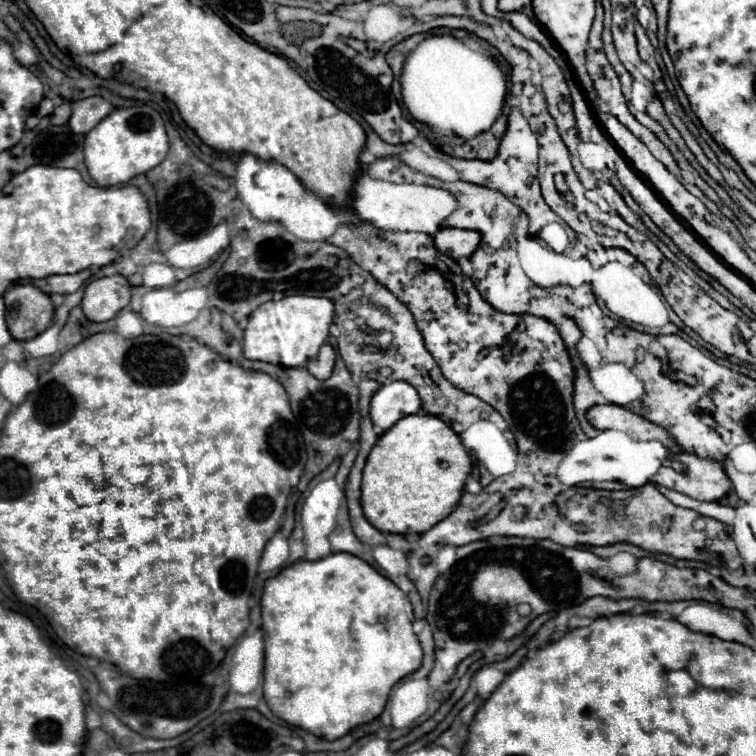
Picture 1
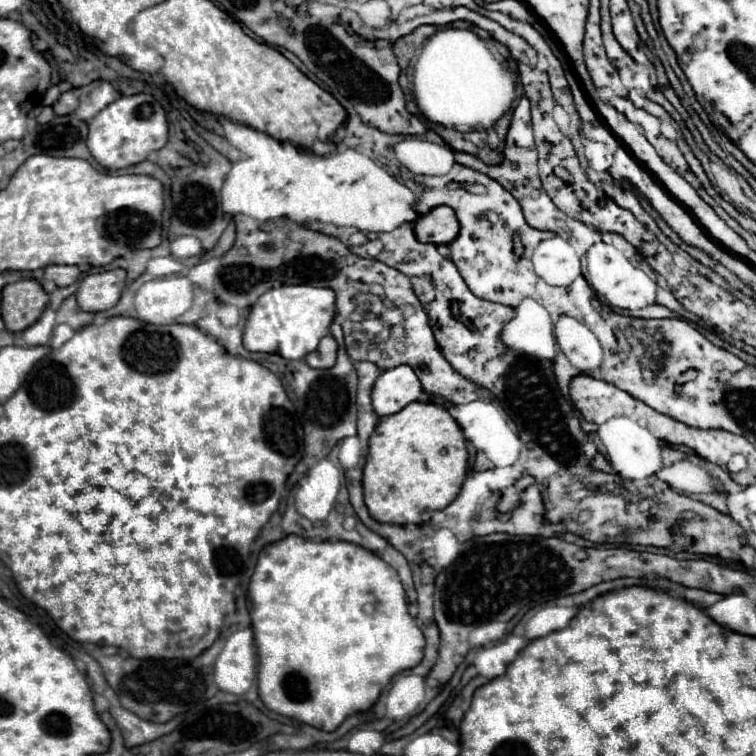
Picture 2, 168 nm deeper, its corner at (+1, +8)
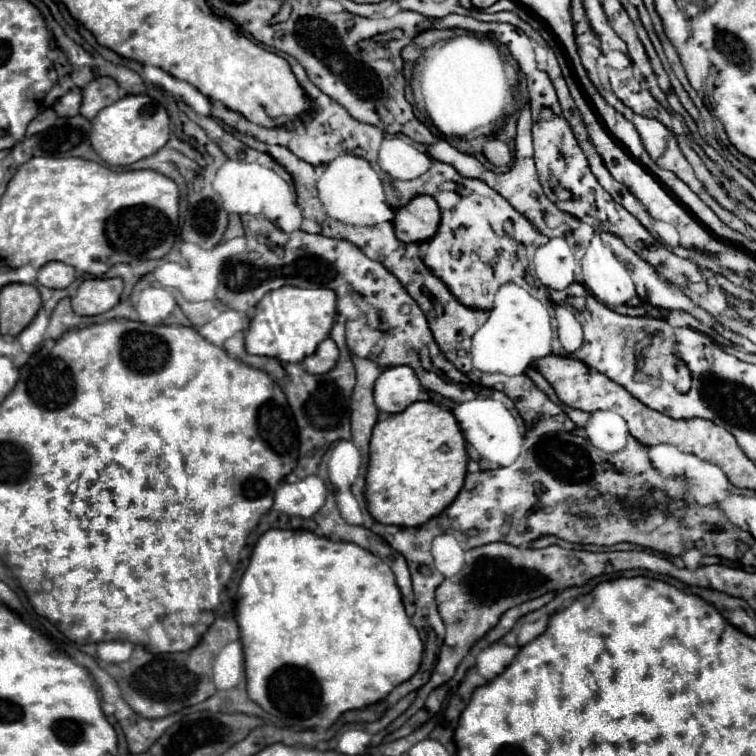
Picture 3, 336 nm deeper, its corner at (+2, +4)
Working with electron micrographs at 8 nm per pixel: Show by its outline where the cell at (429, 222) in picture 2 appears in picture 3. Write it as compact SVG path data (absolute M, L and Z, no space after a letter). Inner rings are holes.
M418 195L394 213L394 233L402 243L424 243L438 233L440 209L434 197Z

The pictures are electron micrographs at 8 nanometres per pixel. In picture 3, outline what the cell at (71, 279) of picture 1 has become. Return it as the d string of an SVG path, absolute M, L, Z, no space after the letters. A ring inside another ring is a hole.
M52 261L38 271L38 283L50 289L66 289L74 281L74 267Z

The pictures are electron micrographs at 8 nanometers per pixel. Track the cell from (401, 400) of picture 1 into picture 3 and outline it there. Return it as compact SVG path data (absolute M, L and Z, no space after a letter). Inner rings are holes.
M390 367L384 369L376 381L374 401L384 413L402 413L420 399L420 391L420 381L410 367Z

